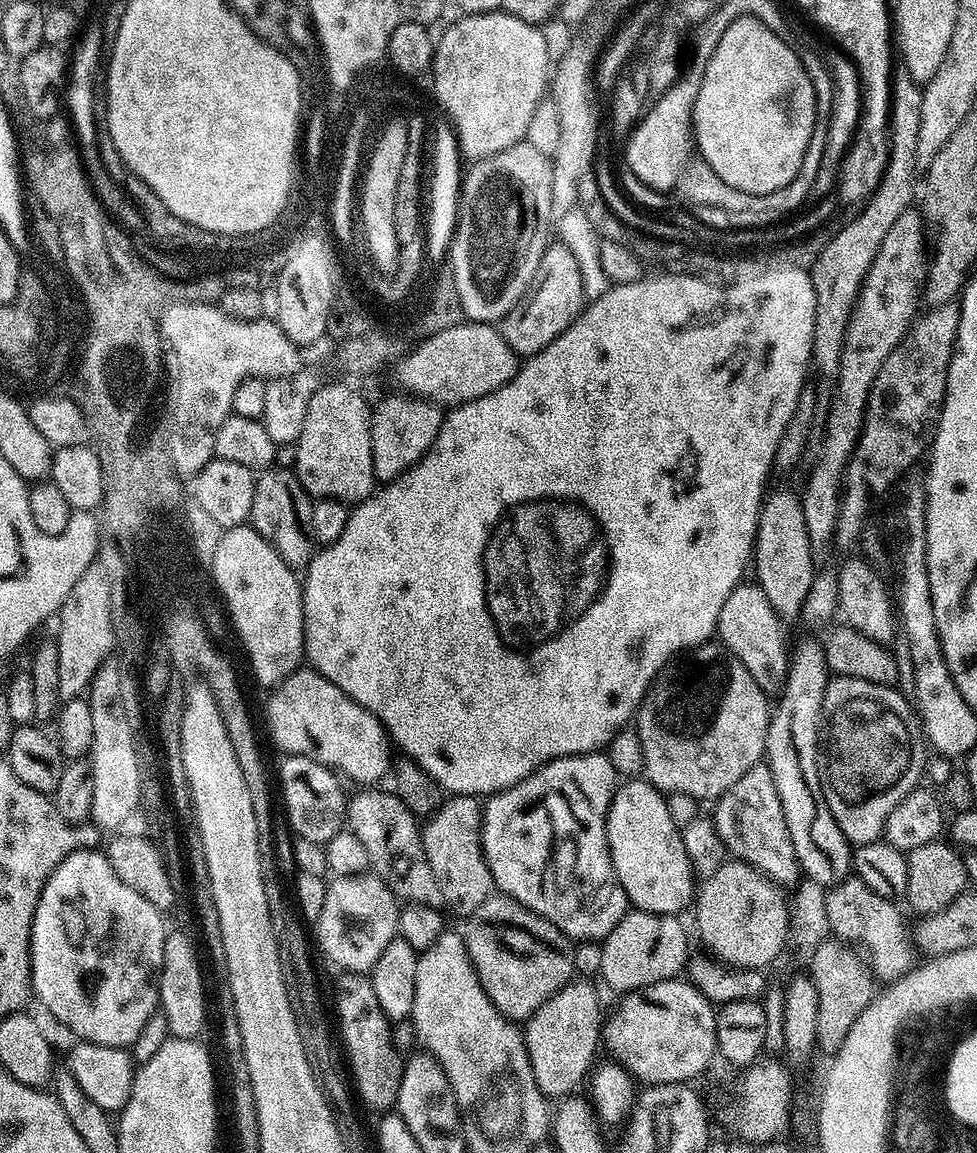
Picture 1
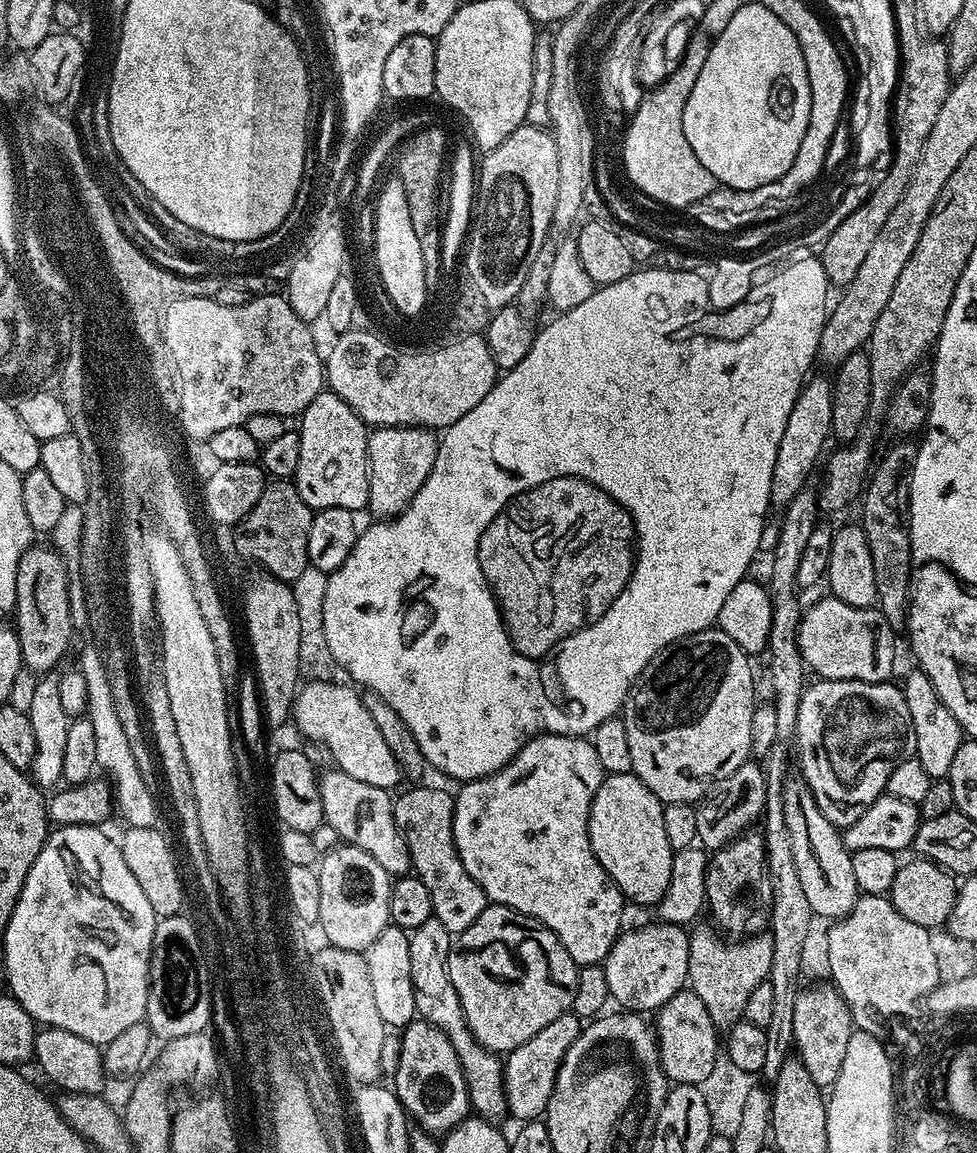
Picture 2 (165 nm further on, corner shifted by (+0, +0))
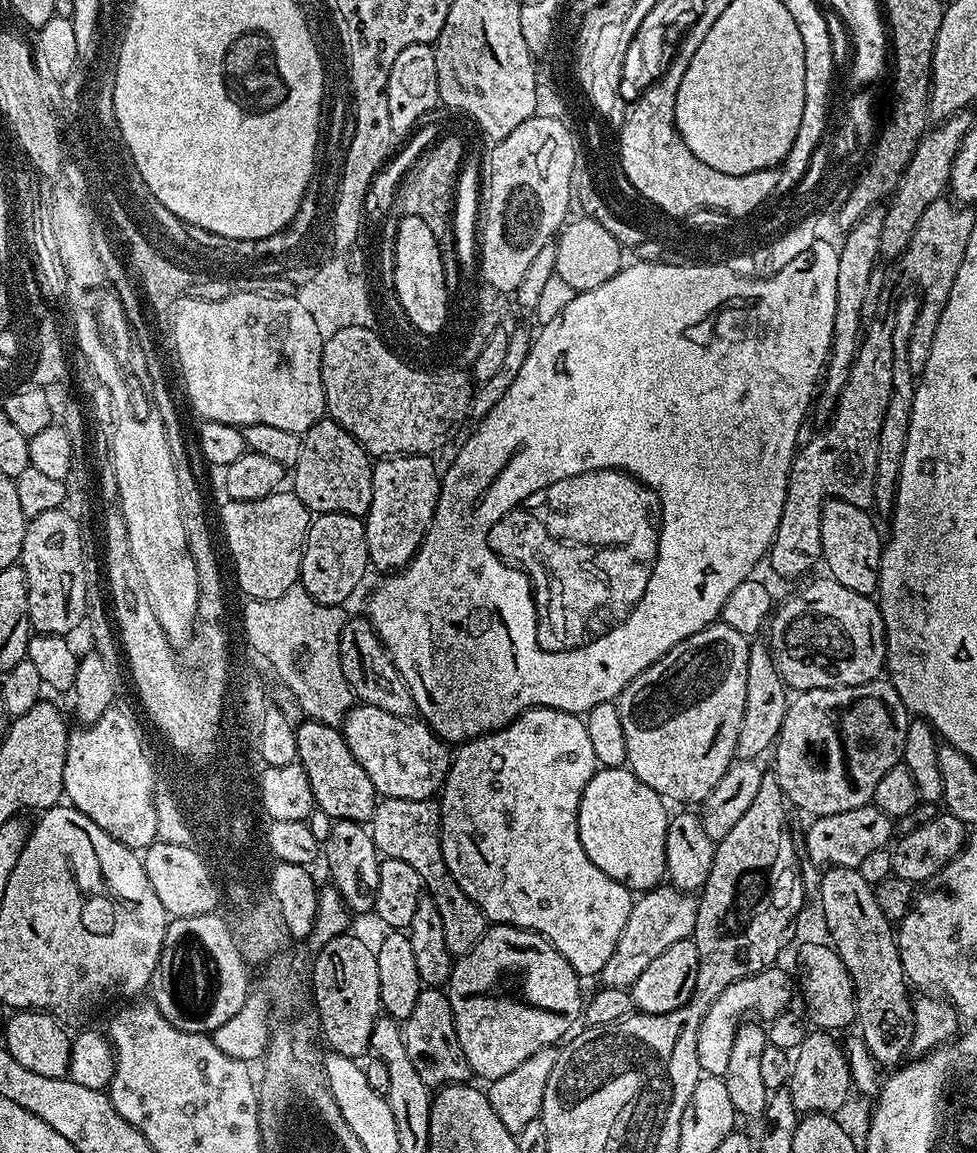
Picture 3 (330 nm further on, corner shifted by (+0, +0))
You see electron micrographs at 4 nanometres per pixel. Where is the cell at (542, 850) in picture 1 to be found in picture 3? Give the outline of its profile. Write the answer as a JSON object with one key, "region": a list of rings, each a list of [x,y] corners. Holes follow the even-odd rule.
{"region":[[[528,708],[520,713],[510,724],[489,732],[486,736],[478,736],[459,745],[450,760],[447,777],[442,785],[442,795],[439,797],[440,827],[448,841],[444,856],[448,860],[449,868],[458,869],[460,885],[464,892],[475,904],[484,911],[492,924],[512,924],[515,928],[525,928],[536,932],[565,956],[574,966],[580,977],[599,977],[602,966],[610,962],[610,954],[614,954],[614,946],[618,946],[618,938],[622,938],[622,930],[626,930],[626,918],[630,918],[630,910],[634,903],[633,893],[626,886],[614,882],[586,854],[579,834],[578,816],[580,814],[580,799],[586,790],[590,778],[598,771],[594,746],[590,742],[588,725],[577,713],[563,712],[553,708]]]}

